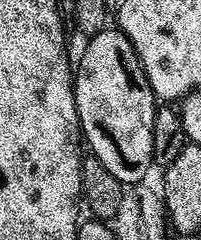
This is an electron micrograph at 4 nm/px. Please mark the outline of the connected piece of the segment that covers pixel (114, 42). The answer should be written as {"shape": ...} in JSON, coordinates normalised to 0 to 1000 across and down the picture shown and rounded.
{"shape":[[[532,108],[517,129],[483,129],[443,150],[408,233],[383,233],[368,317],[368,417],[388,458],[388,525],[403,575],[438,617],[443,642],[493,663],[498,679],[577,738],[612,771],[687,771],[766,696],[766,642],[756,638],[756,521],[776,458],[776,400],[766,375],[736,354],[736,321],[697,271],[697,238],[637,171],[612,129],[582,108]]]}

